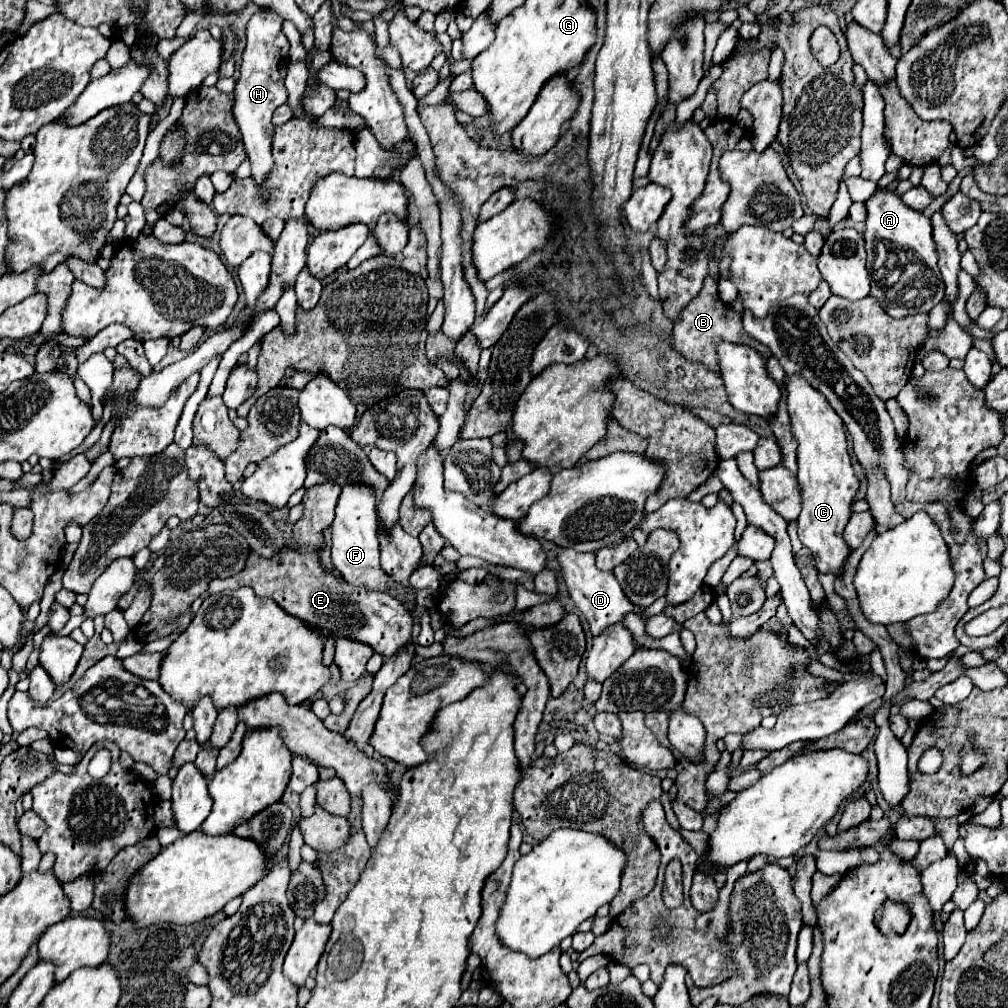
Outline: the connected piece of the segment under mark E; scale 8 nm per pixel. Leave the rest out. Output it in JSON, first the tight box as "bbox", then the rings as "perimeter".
{"bbox":[209,483,413,657],"perimeter":[[[325,483],[307,489],[303,497],[305,503],[303,517],[293,527],[295,537],[295,543],[291,543],[293,553],[283,551],[281,555],[277,555],[277,559],[261,559],[257,553],[251,553],[241,573],[227,579],[213,579],[209,583],[209,593],[219,593],[223,589],[251,587],[257,597],[259,595],[271,597],[273,601],[277,601],[281,609],[285,609],[291,615],[299,615],[305,623],[319,627],[323,633],[331,631],[335,637],[337,635],[353,637],[357,641],[371,645],[373,651],[385,657],[393,657],[413,639],[411,611],[405,609],[391,595],[357,591],[357,587],[349,587],[349,583],[335,577],[335,573],[325,573],[315,555],[317,549],[323,547],[323,529],[333,521],[339,493],[341,487],[337,487],[337,483]]]}

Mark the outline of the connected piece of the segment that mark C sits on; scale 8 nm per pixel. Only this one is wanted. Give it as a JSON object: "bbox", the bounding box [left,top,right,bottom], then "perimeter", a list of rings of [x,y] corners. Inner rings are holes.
{"bbox":[787,379,859,577],"perimeter":[[[787,379],[787,411],[797,439],[797,481],[803,487],[803,511],[797,519],[799,539],[815,557],[819,573],[833,573],[841,577],[843,565],[851,555],[843,539],[845,525],[853,513],[853,503],[859,491],[859,479],[853,473],[851,457],[847,453],[847,439],[841,417],[825,403],[819,391],[813,391],[805,379]]]}

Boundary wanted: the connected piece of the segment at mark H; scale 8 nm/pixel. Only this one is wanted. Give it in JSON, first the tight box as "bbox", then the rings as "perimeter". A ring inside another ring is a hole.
{"bbox":[233,11,289,183],"perimeter":[[[257,11],[249,23],[247,23],[247,47],[243,51],[243,63],[241,63],[241,75],[235,85],[235,103],[233,103],[233,117],[241,129],[245,151],[251,159],[251,177],[257,183],[263,183],[263,179],[269,175],[273,167],[271,157],[271,137],[273,137],[273,125],[271,115],[273,111],[287,101],[287,89],[283,85],[285,73],[287,73],[287,53],[289,53],[289,41],[281,31],[283,19],[277,19],[277,15],[269,15],[269,11]]]}

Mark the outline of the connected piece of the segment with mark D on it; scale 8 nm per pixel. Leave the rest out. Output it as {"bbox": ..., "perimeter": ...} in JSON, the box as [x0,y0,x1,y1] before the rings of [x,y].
{"bbox":[557,547,633,635],"perimeter":[[[559,547],[557,549],[557,561],[561,565],[561,575],[563,575],[563,581],[567,585],[567,591],[571,595],[573,603],[579,607],[579,611],[587,617],[593,635],[599,635],[607,625],[619,623],[625,613],[633,611],[633,605],[625,597],[613,571],[597,569],[595,555],[577,553],[571,547]]]}

